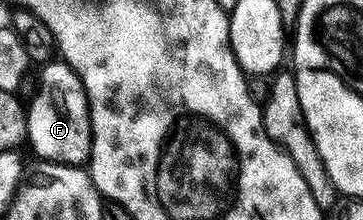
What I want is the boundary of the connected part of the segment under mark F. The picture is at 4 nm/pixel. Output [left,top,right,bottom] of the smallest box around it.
[26,59,91,166]

